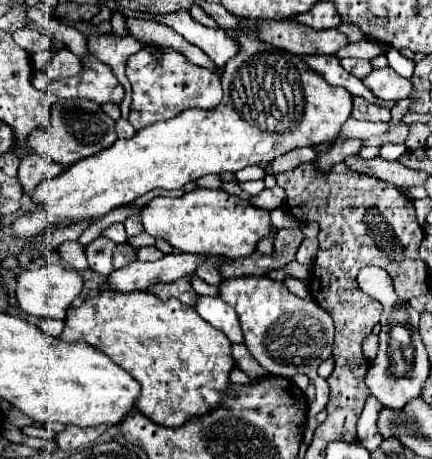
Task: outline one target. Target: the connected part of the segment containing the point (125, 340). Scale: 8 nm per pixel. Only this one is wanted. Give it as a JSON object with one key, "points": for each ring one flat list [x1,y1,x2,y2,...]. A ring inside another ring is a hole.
{"points":[[99,291,93,299,85,299,81,305,69,307,65,329,59,339,87,341,89,345,101,349,113,363,123,367,143,387,135,407,153,423,163,427,179,427,189,417,215,409,221,401,221,393,229,389,229,371,235,365,231,357,231,343,221,331,205,323,193,307,185,307,179,299,161,301,149,291]]}

